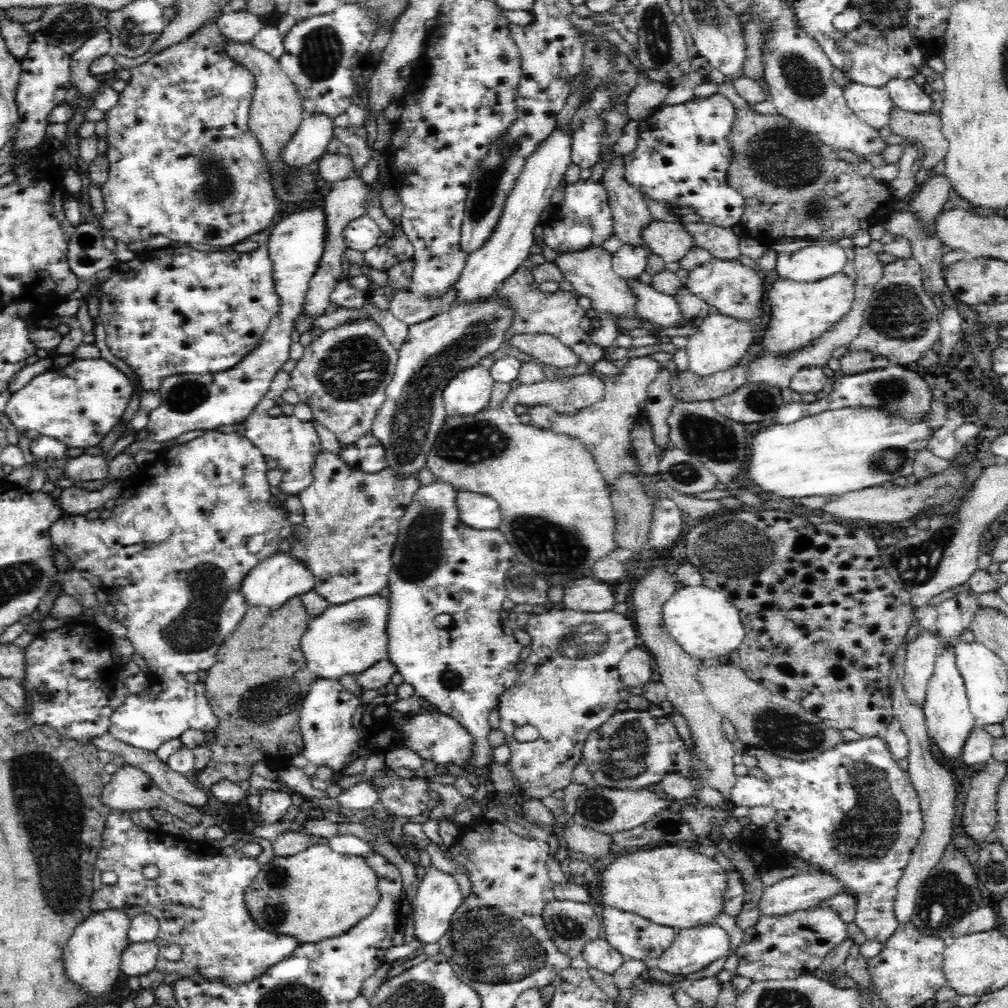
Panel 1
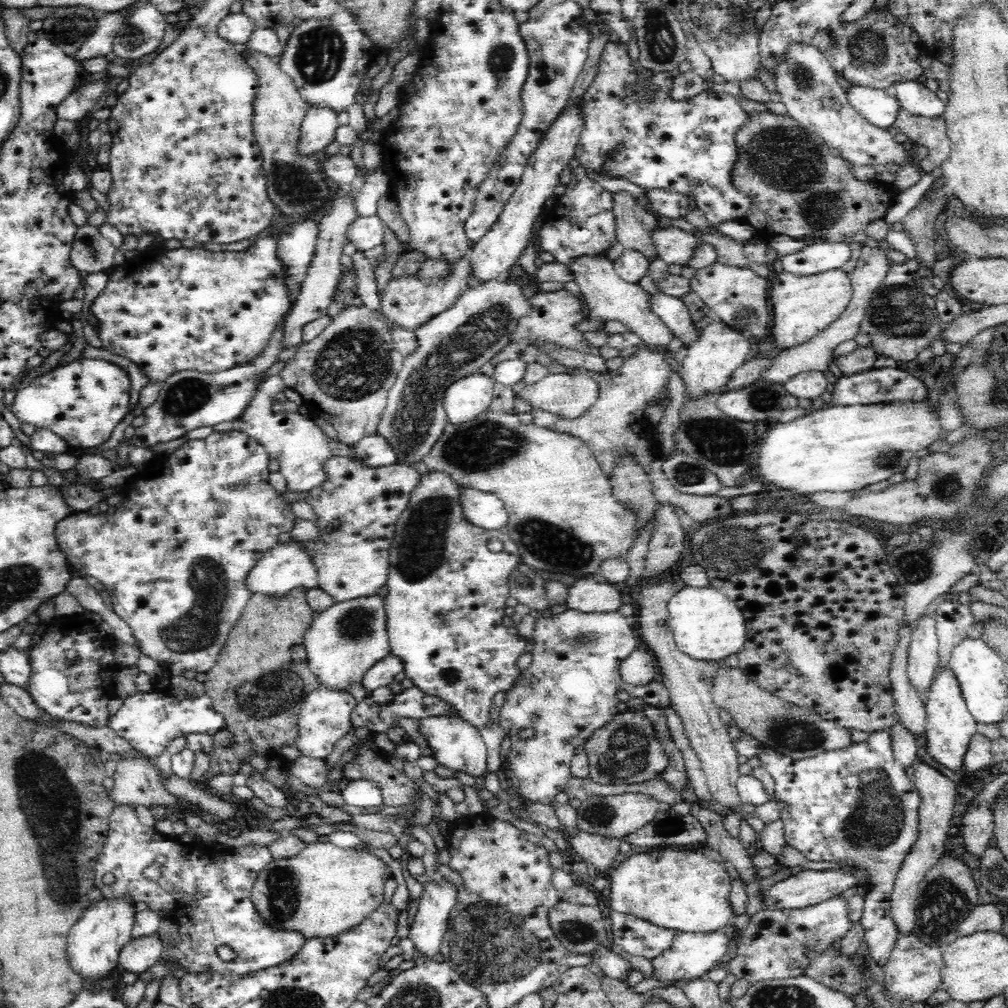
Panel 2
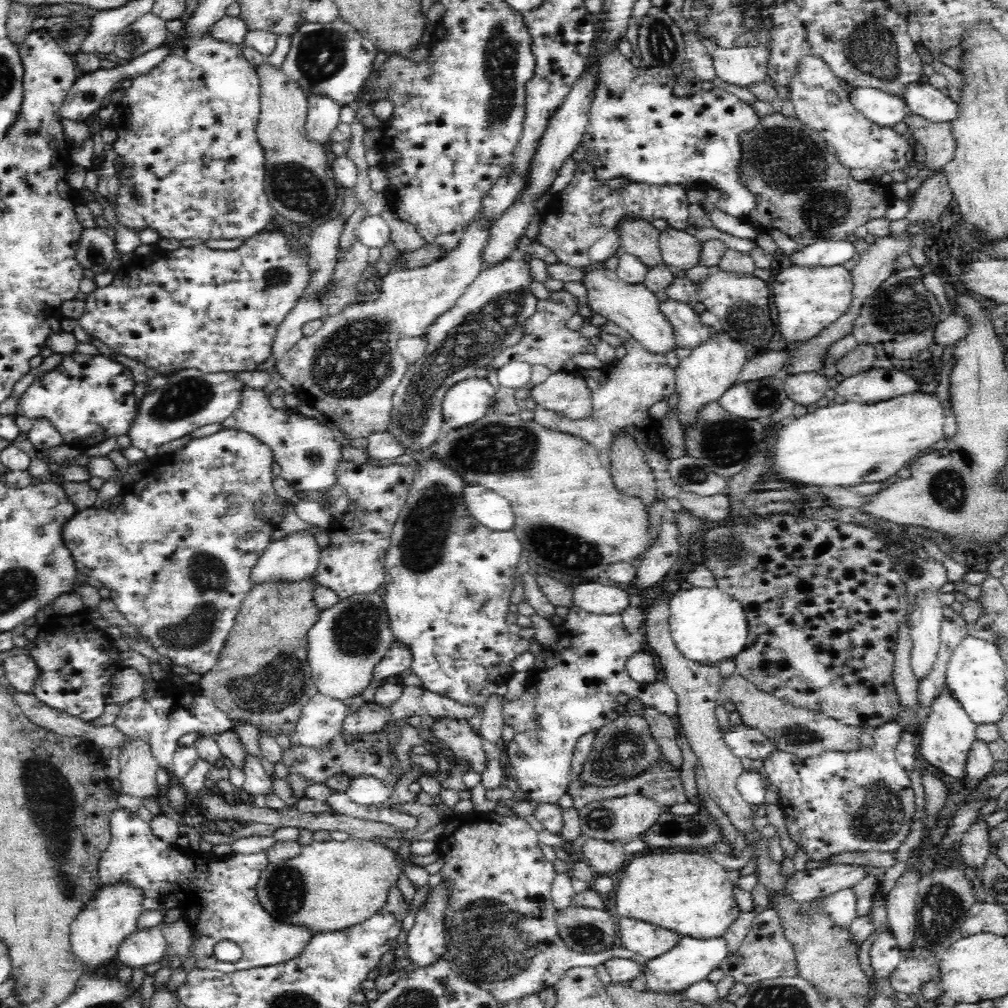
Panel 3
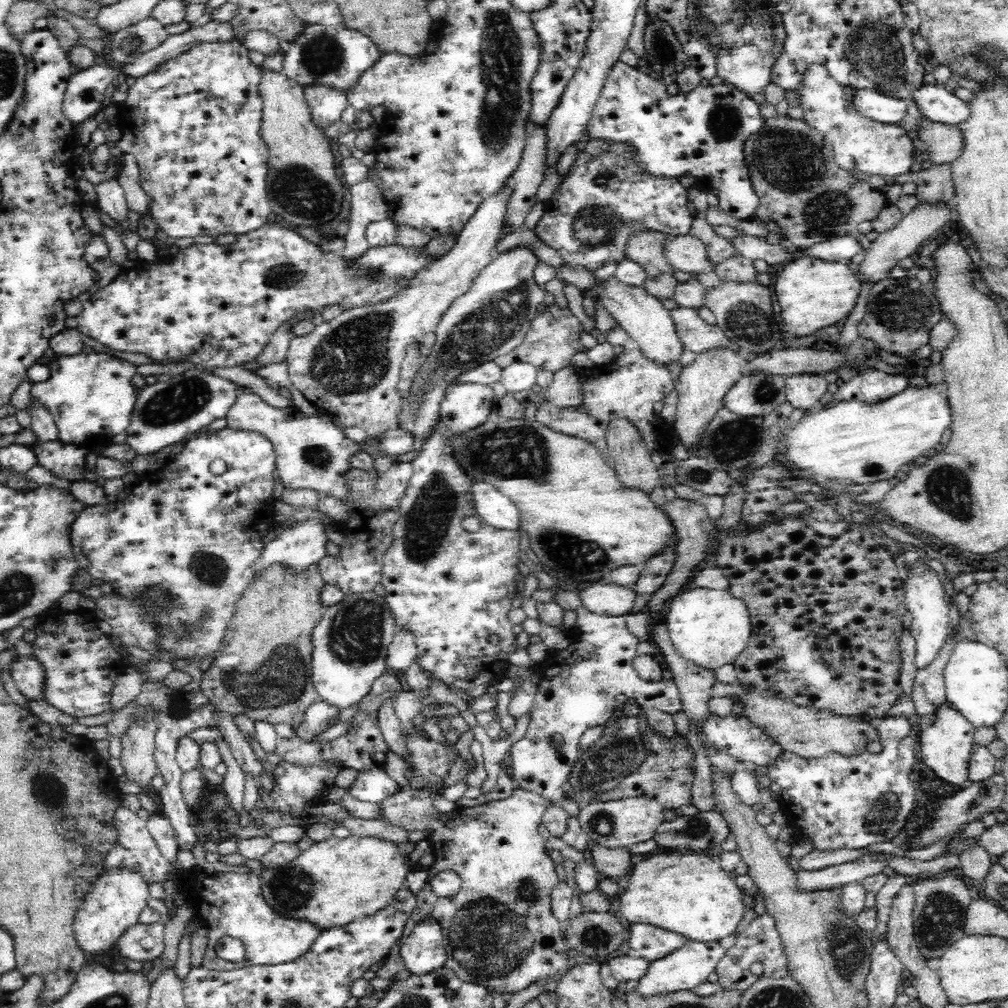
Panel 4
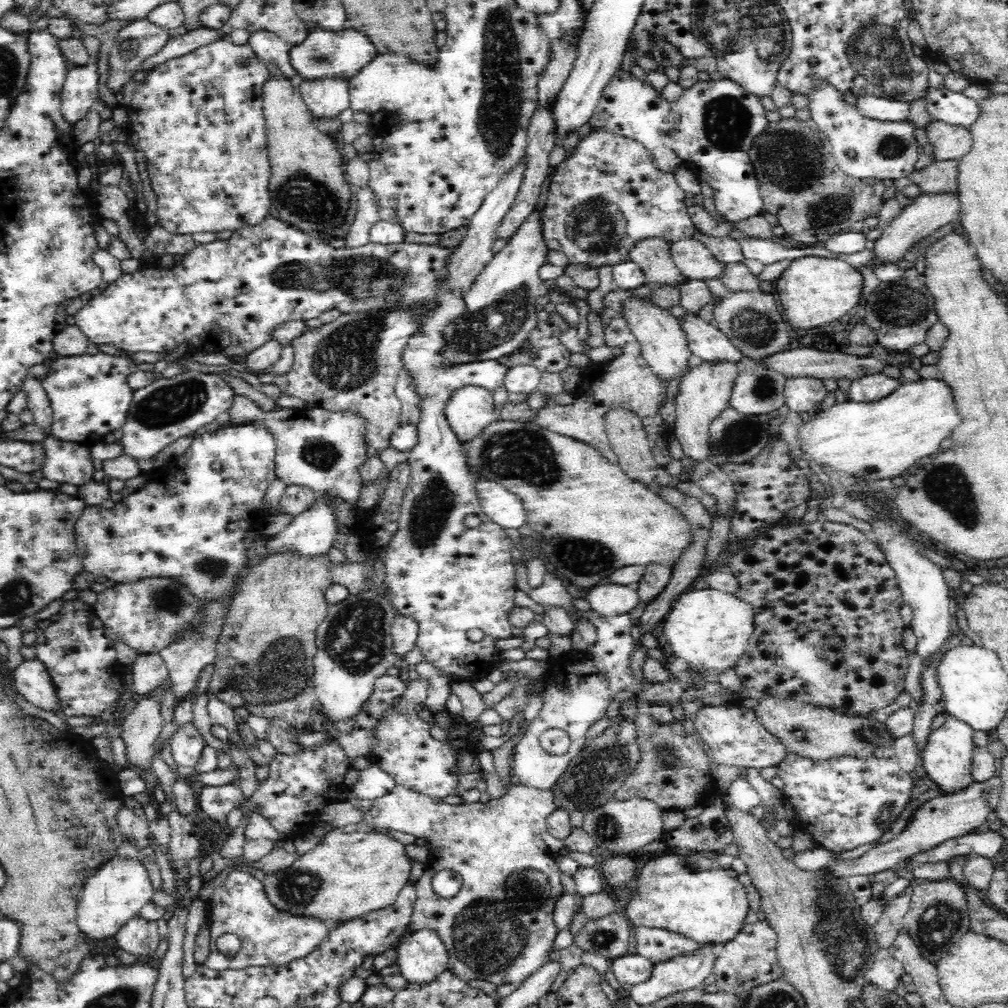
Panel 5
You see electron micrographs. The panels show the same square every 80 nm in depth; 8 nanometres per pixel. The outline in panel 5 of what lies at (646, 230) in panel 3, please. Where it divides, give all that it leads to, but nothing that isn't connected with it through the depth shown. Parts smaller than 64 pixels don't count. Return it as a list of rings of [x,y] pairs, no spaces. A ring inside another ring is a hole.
[[[661,237],[640,238],[630,248],[630,261],[635,262],[645,274],[645,282],[653,287],[656,286],[682,286],[688,278],[678,270],[670,258],[670,243],[666,243]]]

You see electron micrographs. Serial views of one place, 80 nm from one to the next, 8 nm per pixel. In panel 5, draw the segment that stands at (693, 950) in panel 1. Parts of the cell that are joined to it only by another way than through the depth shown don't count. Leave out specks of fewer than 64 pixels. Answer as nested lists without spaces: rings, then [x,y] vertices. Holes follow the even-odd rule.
[[[700,945],[694,952],[680,954],[678,957],[654,964],[651,976],[646,981],[629,987],[631,991],[630,997],[637,1005],[648,1006],[648,1004],[658,1002],[660,998],[670,997],[678,992],[693,990],[698,987],[703,988],[705,979],[713,974],[713,966],[717,960],[713,952],[714,947],[716,946]]]

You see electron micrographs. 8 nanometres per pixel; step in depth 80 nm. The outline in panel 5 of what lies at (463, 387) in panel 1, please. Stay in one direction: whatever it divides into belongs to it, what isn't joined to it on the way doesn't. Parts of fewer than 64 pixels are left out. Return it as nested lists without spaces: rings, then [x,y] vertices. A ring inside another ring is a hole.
[[[474,385],[458,388],[447,398],[443,414],[461,442],[478,437],[491,421],[497,420],[492,395],[489,390]]]

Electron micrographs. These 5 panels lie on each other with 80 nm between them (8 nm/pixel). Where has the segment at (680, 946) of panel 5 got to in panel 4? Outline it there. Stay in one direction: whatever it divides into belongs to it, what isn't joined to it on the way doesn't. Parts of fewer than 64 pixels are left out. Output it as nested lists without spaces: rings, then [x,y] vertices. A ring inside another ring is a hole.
[[[628,923],[627,932],[630,932],[630,938],[627,940],[631,954],[650,962],[662,959],[687,944],[684,936],[650,924]]]

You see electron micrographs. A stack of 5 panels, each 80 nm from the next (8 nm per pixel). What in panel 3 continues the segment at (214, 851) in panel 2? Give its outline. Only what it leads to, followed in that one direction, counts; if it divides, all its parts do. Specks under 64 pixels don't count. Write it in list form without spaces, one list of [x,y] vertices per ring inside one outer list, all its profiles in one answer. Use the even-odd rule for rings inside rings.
[[[123,807],[115,808],[110,816],[111,840],[98,864],[99,886],[116,886],[116,884],[127,884],[140,890],[142,896],[156,898],[158,894],[174,896],[178,898],[178,909],[181,911],[181,918],[188,920],[192,926],[194,936],[198,938],[198,946],[190,948],[190,954],[196,958],[198,968],[215,970],[226,973],[235,971],[246,971],[256,967],[269,967],[293,960],[303,952],[310,943],[313,932],[306,928],[292,927],[290,924],[281,923],[275,920],[262,907],[259,906],[258,898],[255,896],[256,886],[260,874],[268,866],[268,859],[265,852],[256,854],[232,854],[230,858],[222,858],[216,862],[206,862],[206,853],[188,852],[188,856],[174,848],[173,844],[164,841],[156,836],[136,812],[124,810]],[[222,940],[232,940],[240,948],[244,948],[243,956],[236,963],[221,962],[216,958],[214,948]]]

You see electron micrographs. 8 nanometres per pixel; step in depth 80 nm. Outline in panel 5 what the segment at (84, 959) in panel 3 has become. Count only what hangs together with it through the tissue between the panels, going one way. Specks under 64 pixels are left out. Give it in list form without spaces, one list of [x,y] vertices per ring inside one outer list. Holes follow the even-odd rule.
[[[110,858],[98,870],[86,879],[81,899],[77,909],[77,924],[84,939],[88,936],[90,942],[100,942],[102,938],[116,936],[130,920],[136,920],[145,904],[148,904],[154,896],[154,886],[148,877],[147,868],[136,860]]]

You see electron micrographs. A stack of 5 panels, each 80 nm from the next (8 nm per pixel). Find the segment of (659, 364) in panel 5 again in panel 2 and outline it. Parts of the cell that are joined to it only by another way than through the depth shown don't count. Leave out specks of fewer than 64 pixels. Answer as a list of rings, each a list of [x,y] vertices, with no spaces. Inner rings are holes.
[[[596,254],[595,256],[578,256],[572,260],[568,267],[574,271],[574,278],[581,291],[581,299],[589,306],[590,317],[608,320],[618,320],[630,332],[640,336],[643,344],[650,346],[668,346],[674,338],[674,333],[658,315],[650,311],[650,293],[642,288],[639,283],[629,283],[623,281],[618,276],[613,262],[607,256]]]

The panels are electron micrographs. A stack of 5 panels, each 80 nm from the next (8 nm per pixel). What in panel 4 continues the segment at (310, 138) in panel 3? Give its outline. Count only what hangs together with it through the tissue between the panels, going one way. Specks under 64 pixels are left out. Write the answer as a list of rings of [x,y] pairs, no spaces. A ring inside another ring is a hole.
[[[322,84],[306,87],[305,94],[311,119],[318,130],[324,131],[340,119],[342,111],[349,105],[347,92],[336,92],[334,88],[324,87]]]

